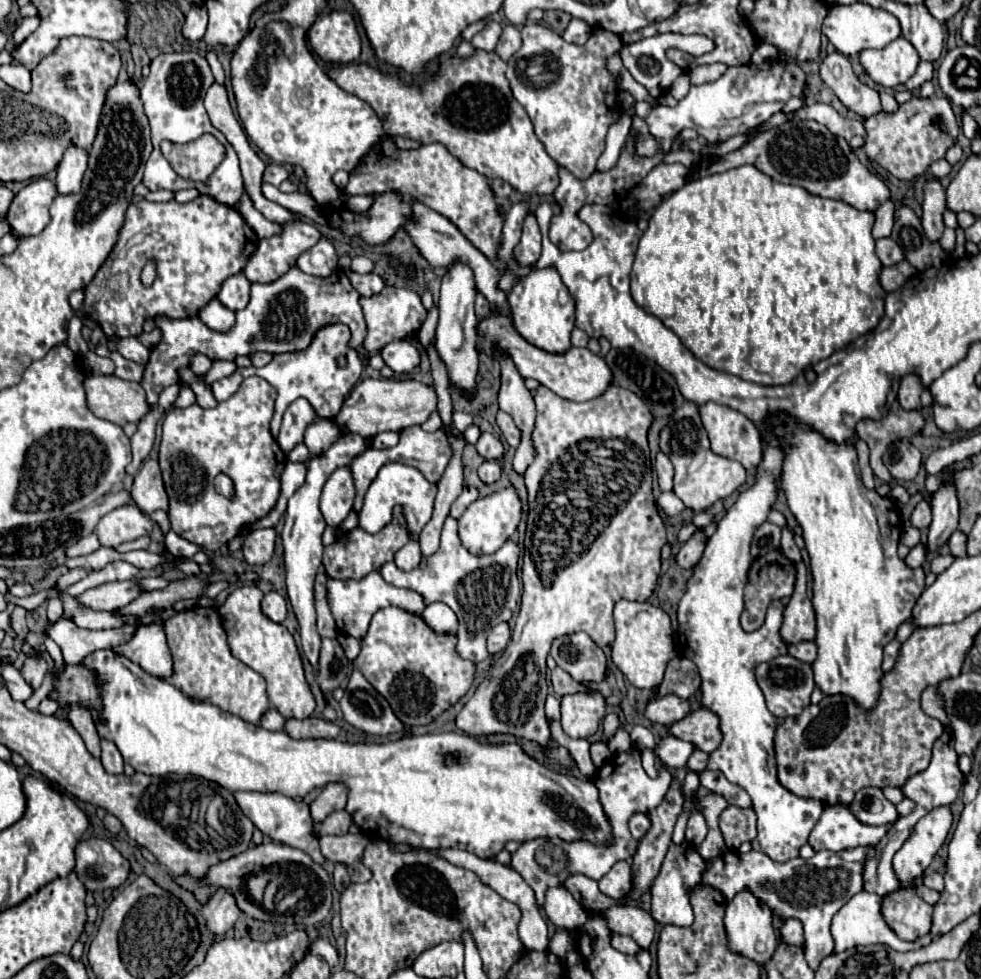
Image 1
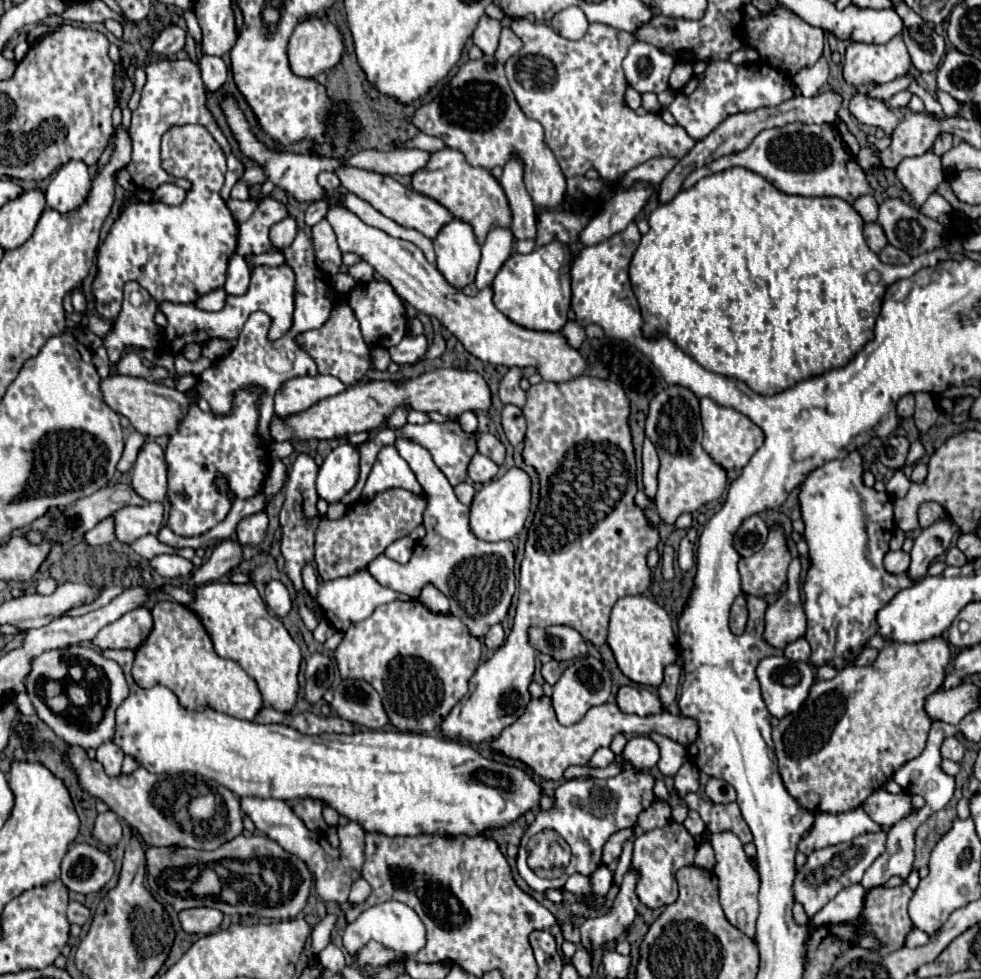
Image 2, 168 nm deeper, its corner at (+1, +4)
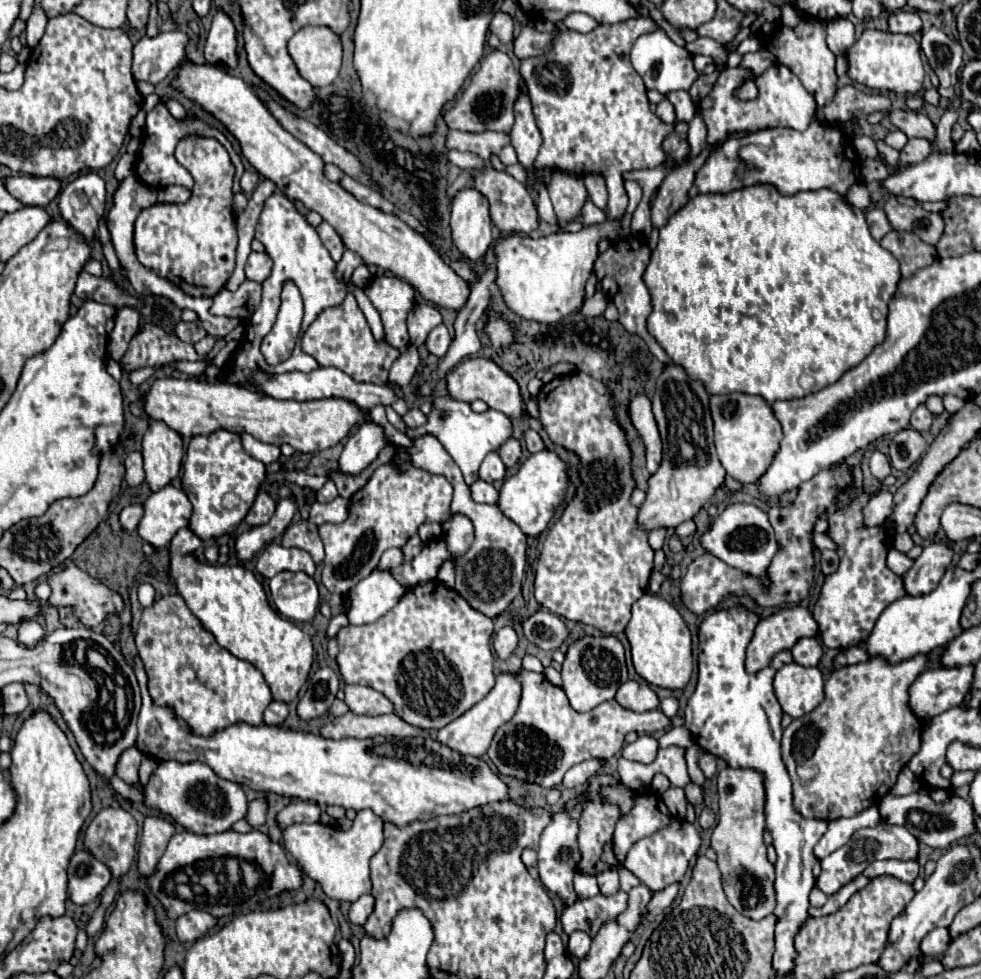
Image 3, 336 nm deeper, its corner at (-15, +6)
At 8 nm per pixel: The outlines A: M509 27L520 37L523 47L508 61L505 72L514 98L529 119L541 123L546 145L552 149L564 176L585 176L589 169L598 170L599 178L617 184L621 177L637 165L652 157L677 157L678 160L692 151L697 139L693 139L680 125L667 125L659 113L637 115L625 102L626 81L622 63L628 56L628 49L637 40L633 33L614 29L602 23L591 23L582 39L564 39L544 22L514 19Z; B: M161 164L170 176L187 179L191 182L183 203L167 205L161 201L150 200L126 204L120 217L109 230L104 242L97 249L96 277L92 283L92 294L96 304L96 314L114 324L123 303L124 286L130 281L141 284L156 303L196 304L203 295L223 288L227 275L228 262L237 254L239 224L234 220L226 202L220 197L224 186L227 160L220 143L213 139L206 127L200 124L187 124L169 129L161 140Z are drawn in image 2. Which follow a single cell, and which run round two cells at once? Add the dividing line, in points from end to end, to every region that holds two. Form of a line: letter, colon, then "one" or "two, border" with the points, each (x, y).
A: one
B: one

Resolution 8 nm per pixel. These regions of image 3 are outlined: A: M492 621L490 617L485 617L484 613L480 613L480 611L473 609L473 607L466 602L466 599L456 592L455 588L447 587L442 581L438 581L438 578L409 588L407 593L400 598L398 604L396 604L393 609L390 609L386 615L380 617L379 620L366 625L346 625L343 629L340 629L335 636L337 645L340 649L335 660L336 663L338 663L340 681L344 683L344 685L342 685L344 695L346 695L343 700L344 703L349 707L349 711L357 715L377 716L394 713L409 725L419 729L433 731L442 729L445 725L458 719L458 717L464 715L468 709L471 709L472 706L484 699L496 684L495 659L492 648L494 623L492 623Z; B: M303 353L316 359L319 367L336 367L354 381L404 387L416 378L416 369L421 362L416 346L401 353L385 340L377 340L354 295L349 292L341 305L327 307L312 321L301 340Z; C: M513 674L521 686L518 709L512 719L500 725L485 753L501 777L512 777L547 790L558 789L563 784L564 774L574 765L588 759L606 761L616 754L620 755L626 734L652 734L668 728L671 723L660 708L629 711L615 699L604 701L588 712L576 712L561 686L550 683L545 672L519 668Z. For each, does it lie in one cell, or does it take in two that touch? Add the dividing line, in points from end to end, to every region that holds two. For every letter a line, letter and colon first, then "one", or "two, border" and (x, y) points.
A: two, border (344, 684), (357, 683), (371, 686), (381, 692), (391, 702), (394, 712)
B: two, border (401, 353), (393, 361), (388, 371), (387, 383)
C: one

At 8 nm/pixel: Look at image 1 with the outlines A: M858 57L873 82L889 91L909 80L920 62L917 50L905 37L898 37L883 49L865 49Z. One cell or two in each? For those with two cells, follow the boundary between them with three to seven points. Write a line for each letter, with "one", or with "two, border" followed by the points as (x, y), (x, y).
A: one

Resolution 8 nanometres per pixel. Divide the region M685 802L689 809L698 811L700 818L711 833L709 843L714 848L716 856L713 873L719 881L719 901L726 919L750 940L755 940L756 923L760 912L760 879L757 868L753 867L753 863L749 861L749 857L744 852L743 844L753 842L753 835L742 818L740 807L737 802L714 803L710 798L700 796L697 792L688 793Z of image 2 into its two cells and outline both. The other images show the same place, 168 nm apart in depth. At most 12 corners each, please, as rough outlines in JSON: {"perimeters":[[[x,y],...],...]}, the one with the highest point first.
{"perimeters":[[[697,792],[685,802],[711,834],[732,832],[743,844],[753,835],[737,802],[717,804]],[[732,832],[711,834],[726,919],[755,940],[760,879]]]}

